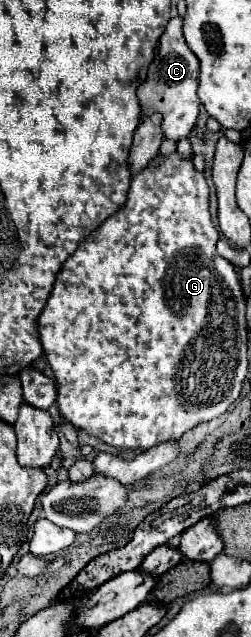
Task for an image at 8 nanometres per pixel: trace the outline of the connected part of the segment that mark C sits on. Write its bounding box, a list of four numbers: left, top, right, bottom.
[137,16,201,140]

